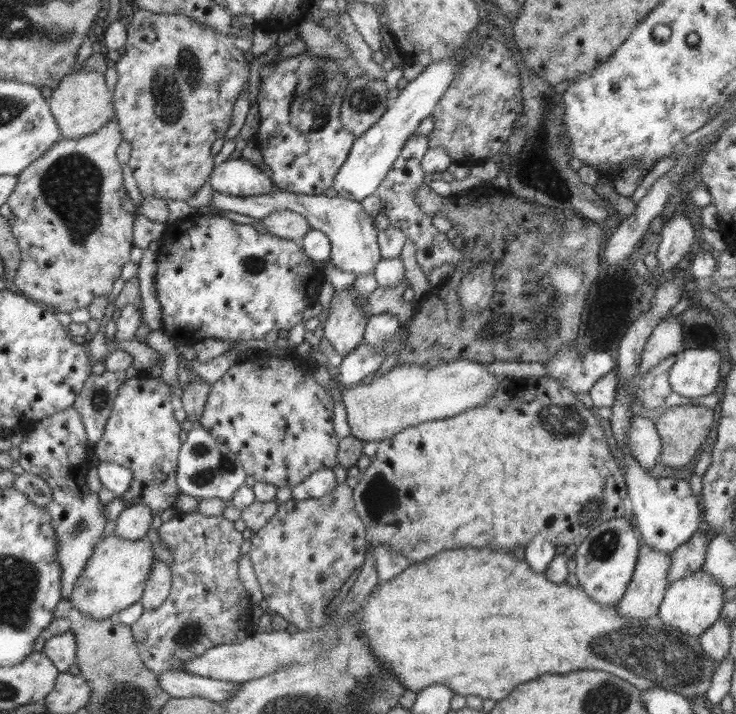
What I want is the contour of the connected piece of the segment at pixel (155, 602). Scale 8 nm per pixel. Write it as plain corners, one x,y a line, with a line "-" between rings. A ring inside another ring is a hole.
158,557
153,558
153,567
145,582
140,604
145,609
158,608
170,594
172,586
171,568

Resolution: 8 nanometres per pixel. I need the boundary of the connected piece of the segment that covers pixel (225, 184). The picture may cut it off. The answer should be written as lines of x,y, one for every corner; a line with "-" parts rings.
244,159
222,162
210,175
213,190
232,196
267,195
278,191
269,175

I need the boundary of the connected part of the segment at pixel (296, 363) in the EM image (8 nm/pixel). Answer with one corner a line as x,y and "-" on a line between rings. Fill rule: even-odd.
262,353
245,362
235,363
212,384
198,425
233,452
247,476
291,489
316,470
333,468
337,464
340,440
333,428
333,409
333,398
316,382
312,370
306,366
306,358
296,355
276,358

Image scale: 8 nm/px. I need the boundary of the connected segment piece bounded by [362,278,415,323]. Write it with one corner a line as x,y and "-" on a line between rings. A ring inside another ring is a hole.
406,278
396,286
383,287
378,285
378,288
367,296
367,303
362,308
362,312
365,314
370,311
372,315
392,313
401,323
404,323
415,312
414,302
404,301
402,297
404,291
408,289
410,289
410,284

